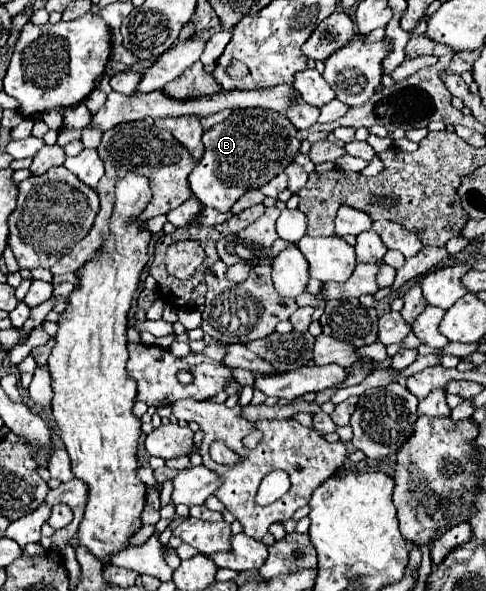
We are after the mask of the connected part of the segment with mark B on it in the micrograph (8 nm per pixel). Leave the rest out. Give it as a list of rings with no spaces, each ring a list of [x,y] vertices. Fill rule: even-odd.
[[[239,108],[221,124],[215,124],[203,134],[205,154],[189,174],[193,194],[203,206],[219,212],[229,212],[231,206],[249,190],[261,188],[283,172],[299,150],[297,128],[285,114],[265,108]]]

